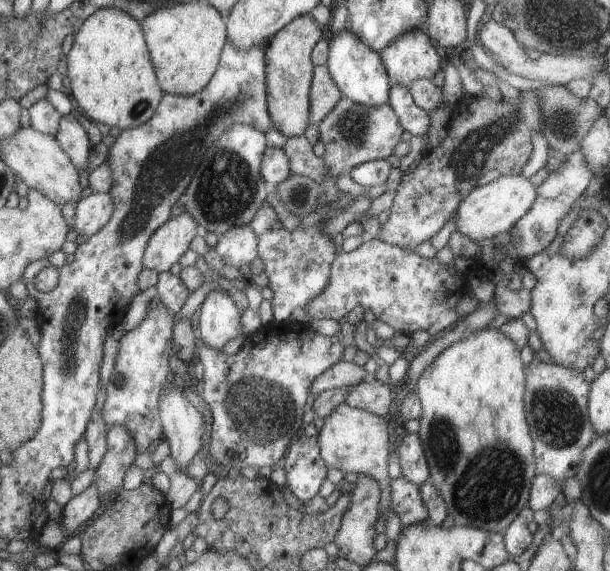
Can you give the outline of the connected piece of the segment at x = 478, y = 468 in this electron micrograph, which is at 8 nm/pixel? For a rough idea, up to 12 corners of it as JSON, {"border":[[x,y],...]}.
{"border":[[484,327],[418,377],[455,525],[504,534],[537,472],[518,345]]}

